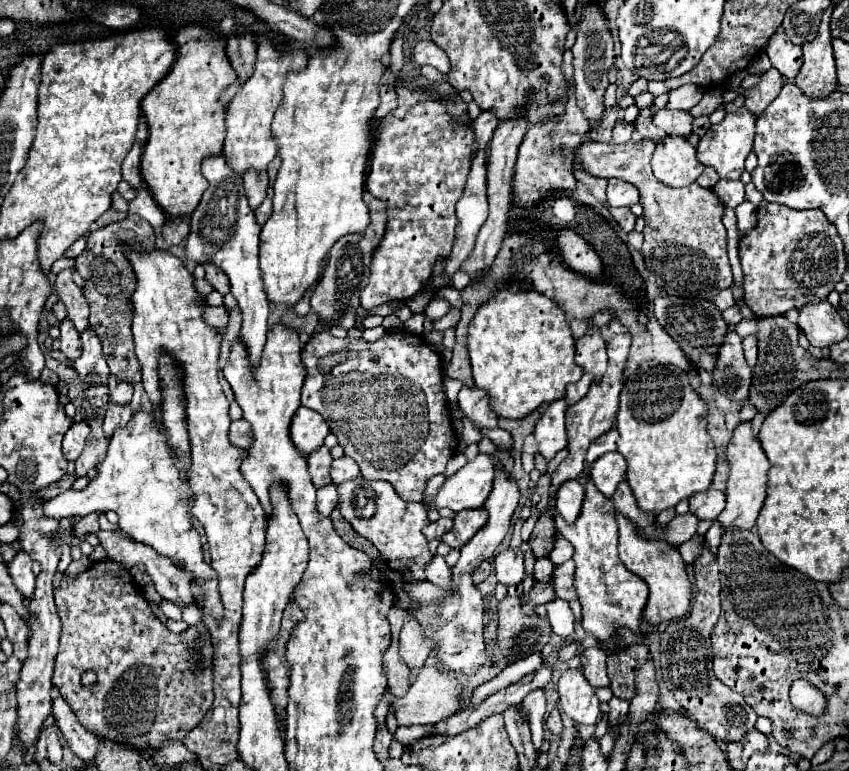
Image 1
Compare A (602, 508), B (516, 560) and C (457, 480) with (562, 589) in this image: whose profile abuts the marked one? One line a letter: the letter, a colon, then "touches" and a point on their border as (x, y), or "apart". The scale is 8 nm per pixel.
A: touches (573, 578)
B: apart
C: apart

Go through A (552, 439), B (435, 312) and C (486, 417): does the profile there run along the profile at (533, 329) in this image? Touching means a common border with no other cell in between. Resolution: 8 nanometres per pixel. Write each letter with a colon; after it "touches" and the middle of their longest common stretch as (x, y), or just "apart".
A: touches (555, 401)
B: apart
C: touches (489, 399)

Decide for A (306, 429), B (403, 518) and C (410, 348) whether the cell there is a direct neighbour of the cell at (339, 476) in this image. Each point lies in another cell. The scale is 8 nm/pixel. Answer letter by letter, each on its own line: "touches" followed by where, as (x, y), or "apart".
A: apart
B: touches (350, 480)
C: touches (356, 463)

